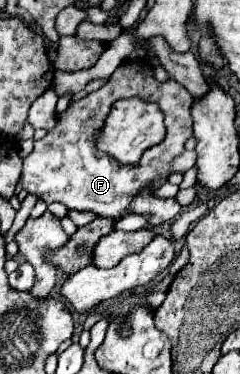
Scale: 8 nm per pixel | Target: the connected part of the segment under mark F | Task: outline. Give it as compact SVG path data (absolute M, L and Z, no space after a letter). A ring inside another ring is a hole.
M125 61L123 65L117 67L117 71L113 73L107 85L87 95L85 99L73 103L63 115L59 115L57 125L43 139L35 141L33 153L29 153L23 159L21 189L41 197L45 203L59 201L75 211L93 211L101 217L117 219L129 207L131 199L137 193L141 191L153 193L159 185L167 181L171 161L175 155L179 155L185 149L183 145L193 133L191 103L193 103L191 95L175 79L169 79L167 83L159 83L151 75L151 69L147 63L145 63L145 69L137 69L135 63ZM133 95L141 97L143 101L153 101L161 107L165 115L165 125L167 125L167 137L163 139L163 143L147 149L139 165L133 165L133 167L115 165L111 157L101 153L95 155L95 133L99 133L99 127L105 121L105 109L111 109L111 105L117 99L133 97ZM85 139L87 139L87 153L83 153ZM149 181L153 181L151 187L149 187Z

